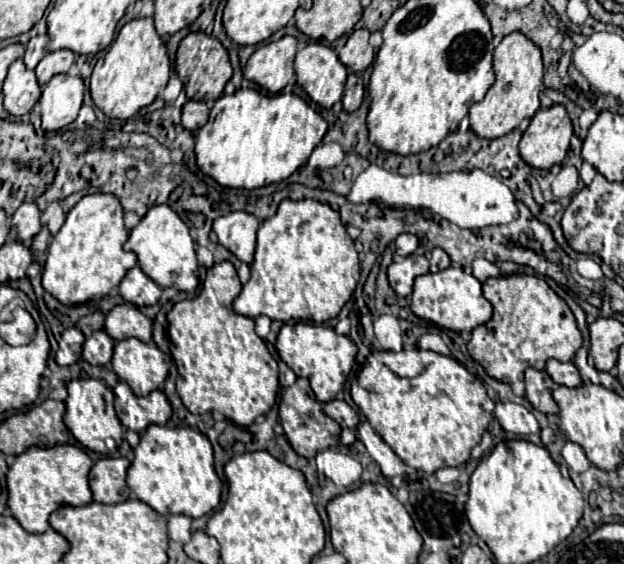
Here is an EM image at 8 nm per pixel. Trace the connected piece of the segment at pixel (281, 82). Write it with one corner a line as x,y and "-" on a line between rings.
284,35
278,41
266,43
262,47
258,47
252,57
248,59
246,67
244,67
244,77
252,83
256,83
258,87
266,89
268,93
280,93
284,91
292,81
294,81
294,57
296,57
296,39
290,35

